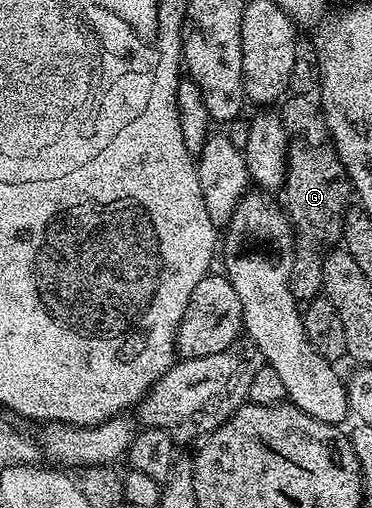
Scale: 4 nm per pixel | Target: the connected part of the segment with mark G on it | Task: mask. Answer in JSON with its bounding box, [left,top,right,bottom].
[279,95,353,301]

